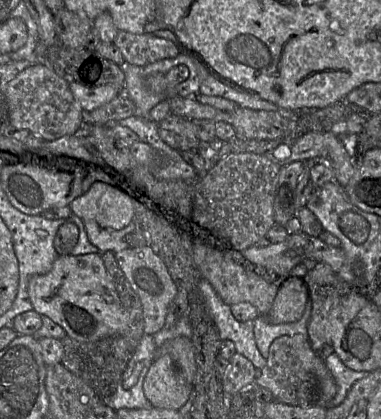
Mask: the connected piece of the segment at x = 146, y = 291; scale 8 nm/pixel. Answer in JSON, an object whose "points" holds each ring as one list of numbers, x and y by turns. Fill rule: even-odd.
{"points":[[150,246,128,248,115,253,115,259,143,306,144,333,154,335,165,325,168,307,177,294,177,286,161,258]]}

